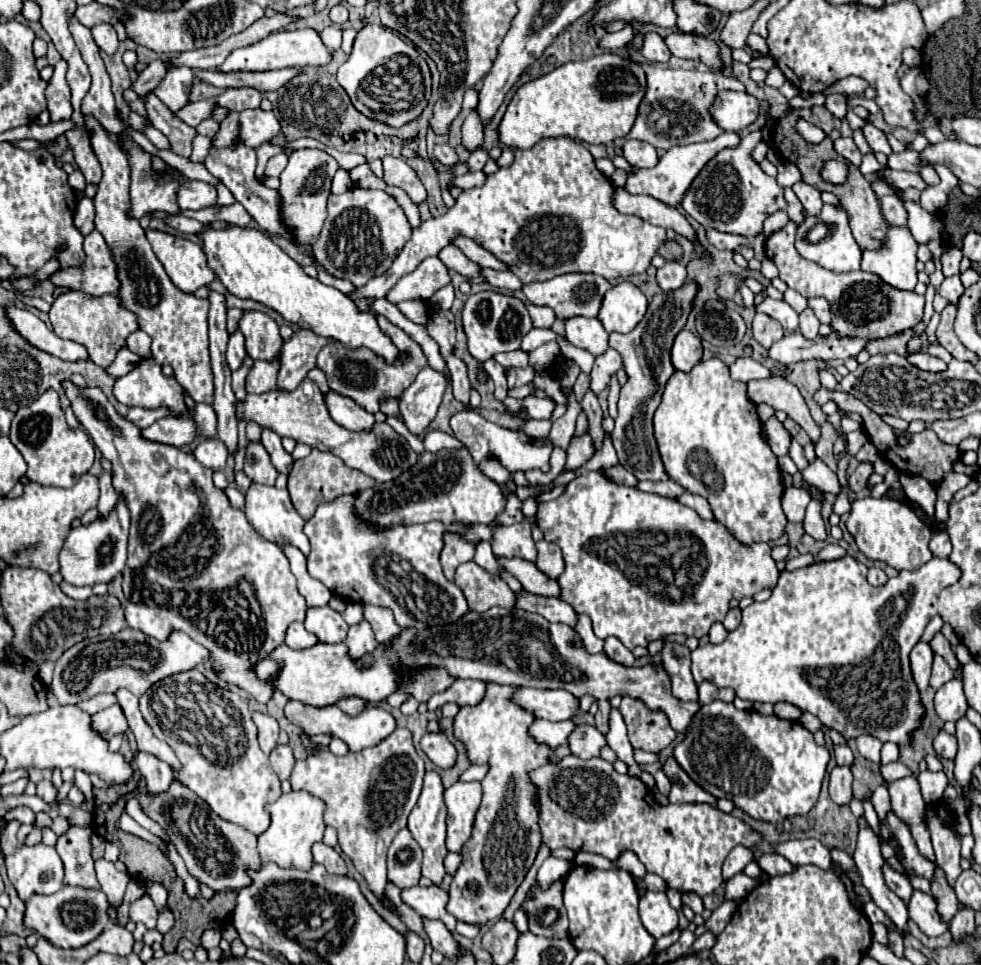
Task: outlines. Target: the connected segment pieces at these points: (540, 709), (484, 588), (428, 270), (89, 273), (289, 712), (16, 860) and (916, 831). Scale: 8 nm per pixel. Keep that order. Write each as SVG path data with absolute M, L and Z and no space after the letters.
M517 688L513 700L525 710L533 712L537 718L549 722L571 720L579 712L579 698L567 694L567 690L537 690L537 688Z
M465 562L455 572L455 584L465 592L469 608L475 612L485 612L491 606L513 608L515 594L499 578L477 566L475 562Z
M431 256L397 282L397 286L387 294L387 300L393 304L401 300L429 300L439 288L449 284L449 280L447 266L437 256Z
M94 229L85 236L83 249L85 260L79 266L67 266L67 270L51 274L49 282L53 286L63 286L95 298L113 294L119 288L119 282L111 252L105 246L101 233Z
M289 700L285 706L285 716L287 720L291 720L295 726L303 728L305 734L315 736L315 734L333 734L341 740L347 742L351 752L369 748L379 744L383 738L387 738L393 730L395 730L395 718L381 706L369 706L365 712L361 712L357 718L351 718L347 714L343 714L339 708L335 706L323 706L323 708L315 708L315 706L307 706L303 702L295 702Z
M21 844L13 854L5 856L9 882L21 900L31 894L55 894L63 888L63 862L53 846Z
M907 776L907 778L899 778L895 782L889 784L889 794L891 794L891 808L893 812L911 826L913 838L917 840L919 852L933 860L933 848L931 848L931 840L929 840L929 832L925 828L923 822L923 814L925 814L925 800L921 796L921 788L917 778Z

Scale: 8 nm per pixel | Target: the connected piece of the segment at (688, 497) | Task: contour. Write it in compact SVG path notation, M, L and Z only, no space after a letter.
M685 492L683 496L679 496L679 502L693 508L701 518L705 520L713 520L713 510L711 510L711 504L703 498L703 496L697 496L697 494L691 494L691 492Z

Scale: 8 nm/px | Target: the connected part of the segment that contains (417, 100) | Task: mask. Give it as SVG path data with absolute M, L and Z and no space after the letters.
M377 24L359 30L349 60L337 72L337 82L363 116L395 128L417 120L431 98L431 72L423 56L391 28Z

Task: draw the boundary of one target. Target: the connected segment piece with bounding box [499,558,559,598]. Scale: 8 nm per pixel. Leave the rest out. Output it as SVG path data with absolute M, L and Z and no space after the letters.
M499 558L499 564L505 566L521 584L525 590L537 594L537 596L553 596L559 598L559 582L553 578L547 578L533 562L521 560L521 558Z

